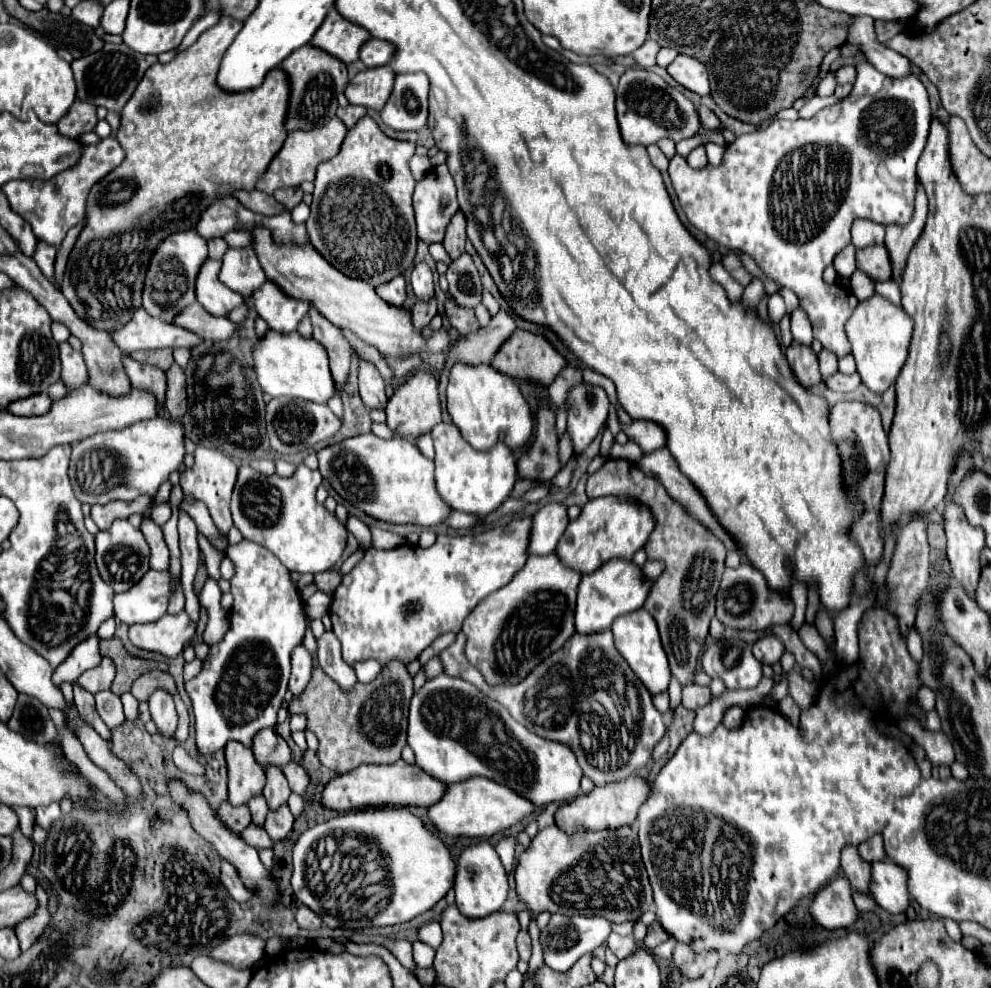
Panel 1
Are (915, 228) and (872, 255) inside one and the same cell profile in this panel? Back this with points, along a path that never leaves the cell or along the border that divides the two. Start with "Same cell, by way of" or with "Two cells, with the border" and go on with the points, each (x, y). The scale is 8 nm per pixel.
Two cells, with the border (884, 245), (887, 249), (887, 252), (889, 253), (889, 258), (891, 259), (891, 266), (893, 271), (892, 279)

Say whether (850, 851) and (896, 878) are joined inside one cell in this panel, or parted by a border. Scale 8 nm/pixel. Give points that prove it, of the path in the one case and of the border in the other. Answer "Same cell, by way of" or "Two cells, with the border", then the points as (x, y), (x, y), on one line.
Two cells, with the border (870, 894), (872, 872), (871, 864)

